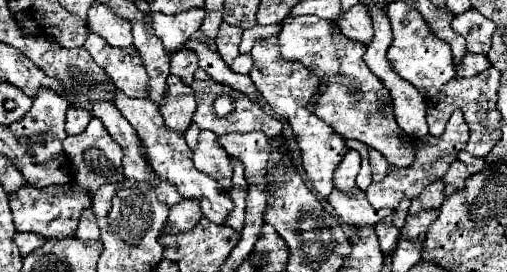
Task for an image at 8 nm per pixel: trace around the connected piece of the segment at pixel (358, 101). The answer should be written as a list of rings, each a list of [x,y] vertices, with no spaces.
[[[297,16],[283,20],[279,46],[283,58],[303,62],[311,72],[319,76],[321,82],[329,82],[327,90],[315,100],[315,116],[329,122],[343,138],[355,138],[379,150],[391,166],[407,168],[413,164],[413,140],[403,134],[403,130],[399,130],[393,118],[393,108],[387,106],[379,112],[379,100],[391,104],[391,96],[383,82],[375,74],[371,74],[371,70],[363,62],[365,44],[345,38],[337,26],[319,16]]]

